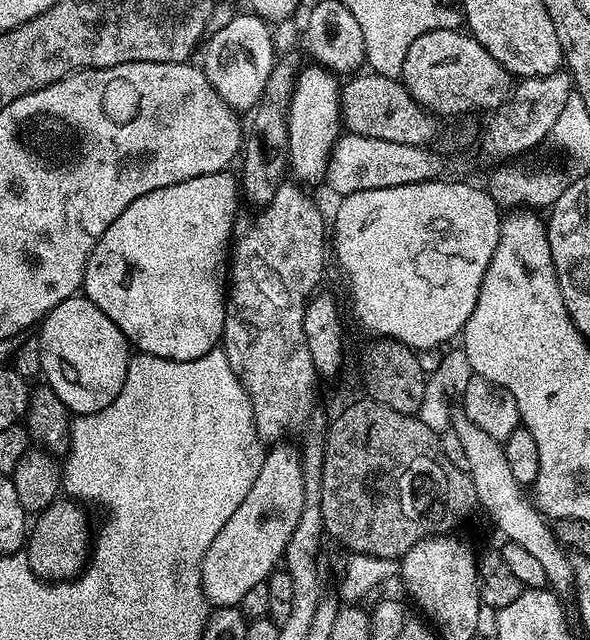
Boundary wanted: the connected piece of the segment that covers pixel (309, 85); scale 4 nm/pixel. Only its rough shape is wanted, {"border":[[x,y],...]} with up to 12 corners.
{"border":[[301,67],[288,112],[288,147],[305,185],[325,179],[342,135],[341,81]]}

